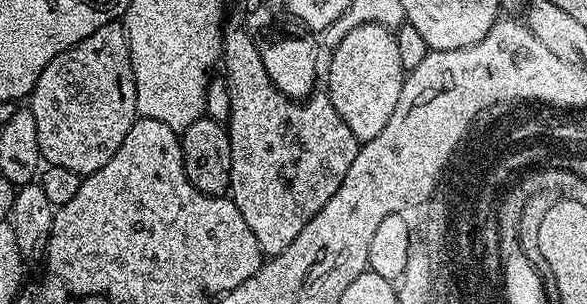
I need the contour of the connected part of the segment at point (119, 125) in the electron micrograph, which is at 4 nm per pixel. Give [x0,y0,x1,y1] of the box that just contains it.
[28,21,139,175]

